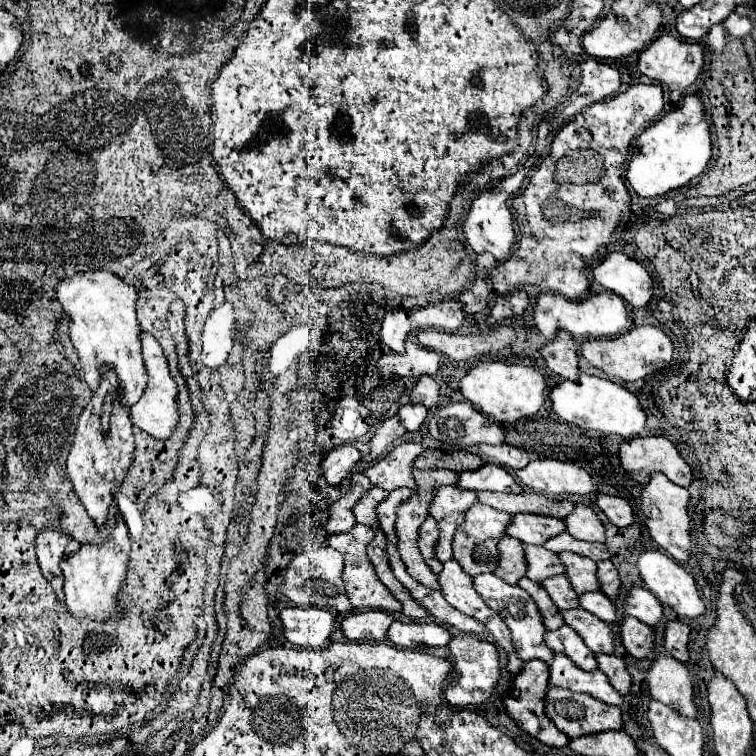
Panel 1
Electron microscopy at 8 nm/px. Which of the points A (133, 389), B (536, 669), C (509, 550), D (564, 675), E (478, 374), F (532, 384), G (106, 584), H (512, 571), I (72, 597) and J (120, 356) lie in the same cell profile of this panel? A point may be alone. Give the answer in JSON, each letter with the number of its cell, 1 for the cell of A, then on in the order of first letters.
{"A":1,"B":2,"C":3,"D":4,"E":5,"F":5,"G":6,"H":3,"I":6,"J":1}

